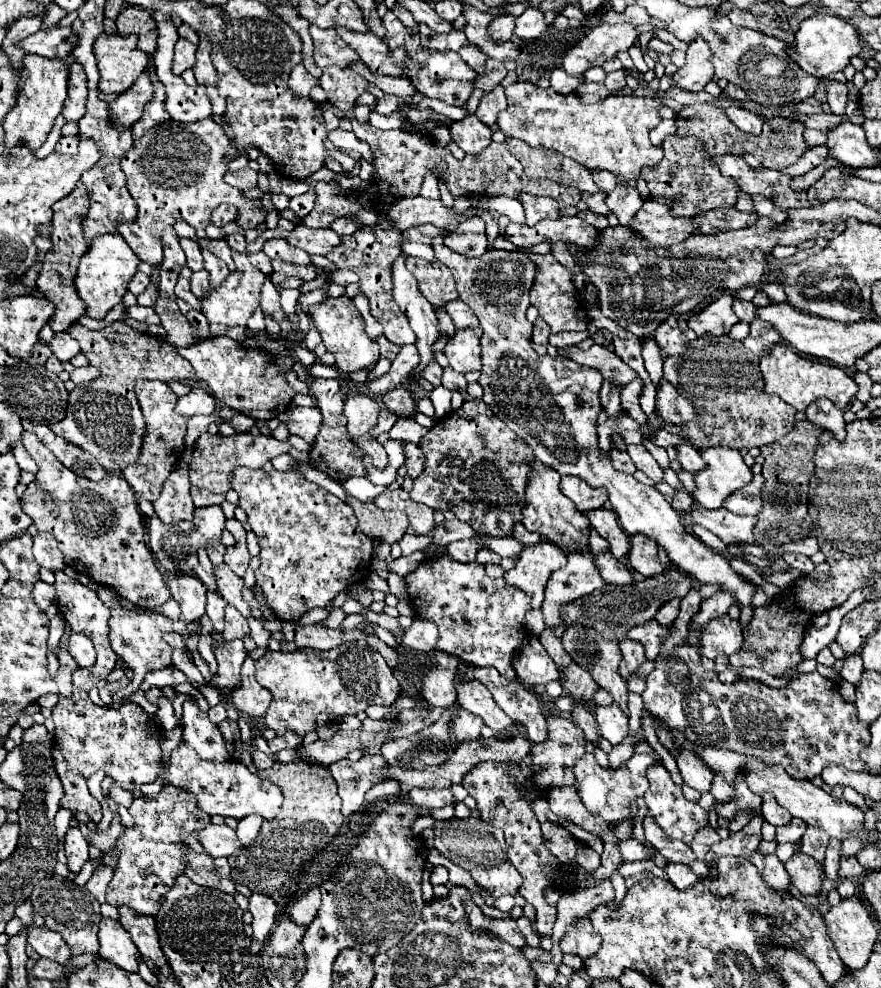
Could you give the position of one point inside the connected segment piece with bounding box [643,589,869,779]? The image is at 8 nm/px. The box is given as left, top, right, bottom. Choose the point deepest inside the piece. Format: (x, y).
(804, 726)

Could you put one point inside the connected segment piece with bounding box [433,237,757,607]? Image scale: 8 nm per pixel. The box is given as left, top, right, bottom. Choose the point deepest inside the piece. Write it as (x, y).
(556, 402)

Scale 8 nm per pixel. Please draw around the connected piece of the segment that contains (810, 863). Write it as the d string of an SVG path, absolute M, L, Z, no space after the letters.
M795 853L787 863L785 863L787 875L791 883L803 893L803 895L819 895L821 893L821 881L823 881L823 871L817 865L817 861L805 853Z

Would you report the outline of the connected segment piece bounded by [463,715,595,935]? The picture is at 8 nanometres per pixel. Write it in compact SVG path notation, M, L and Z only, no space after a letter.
M551 715L547 717L547 741L535 743L531 751L517 763L511 761L485 761L469 771L463 777L463 787L477 801L477 809L481 819L501 827L507 841L507 857L511 865L521 873L523 883L519 887L519 895L525 897L537 909L535 927L539 935L551 935L551 929L557 921L557 909L545 901L545 891L549 887L563 887L567 879L567 891L575 891L581 887L593 887L593 875L579 867L579 863L563 865L555 855L547 849L547 841L541 833L541 823L533 813L535 799L543 797L555 785L575 785L577 779L573 775L575 761L585 753L585 737L575 721Z

